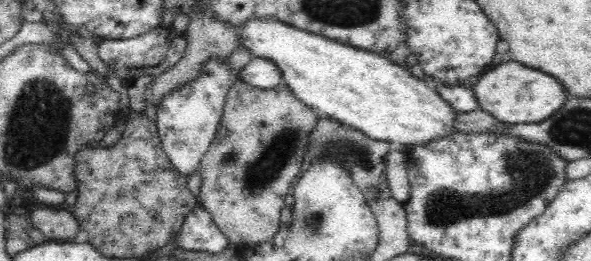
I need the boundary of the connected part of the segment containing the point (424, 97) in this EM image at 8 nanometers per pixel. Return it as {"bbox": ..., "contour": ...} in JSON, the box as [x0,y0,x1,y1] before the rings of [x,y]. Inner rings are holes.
{"bbox":[238,19,461,148],"contour":[[[249,19],[238,29],[241,44],[249,48],[255,56],[272,60],[282,74],[288,90],[308,107],[322,116],[333,119],[342,125],[359,129],[373,140],[387,141],[394,148],[412,148],[427,144],[457,132],[454,124],[461,112],[454,110],[425,79],[420,79],[407,71],[403,65],[393,64],[389,59],[373,51],[353,48],[332,41],[327,37],[295,28],[283,21],[273,19]]]}

